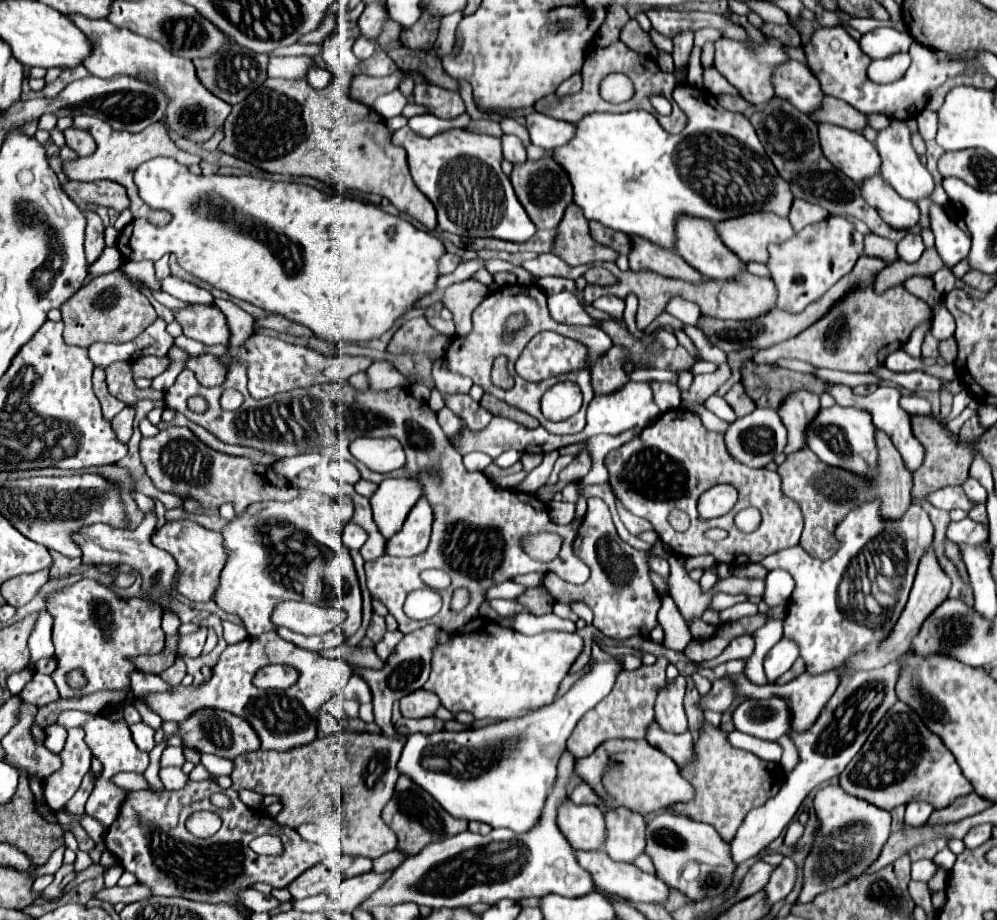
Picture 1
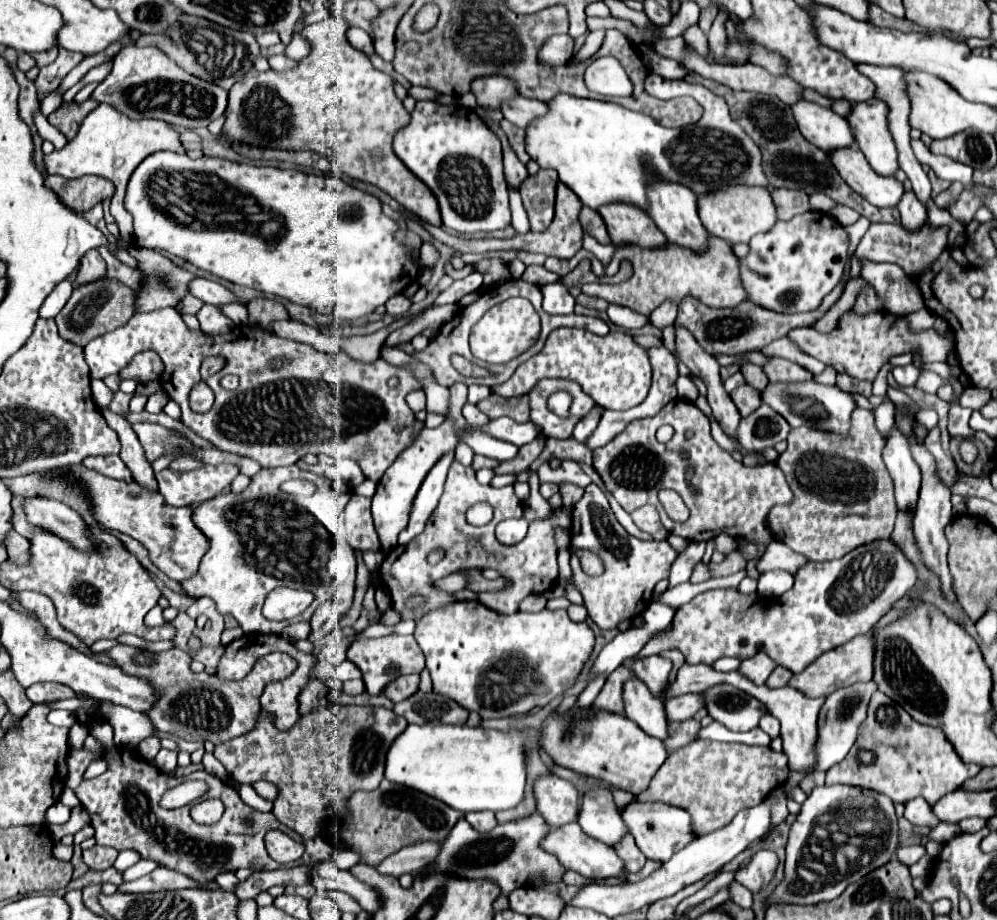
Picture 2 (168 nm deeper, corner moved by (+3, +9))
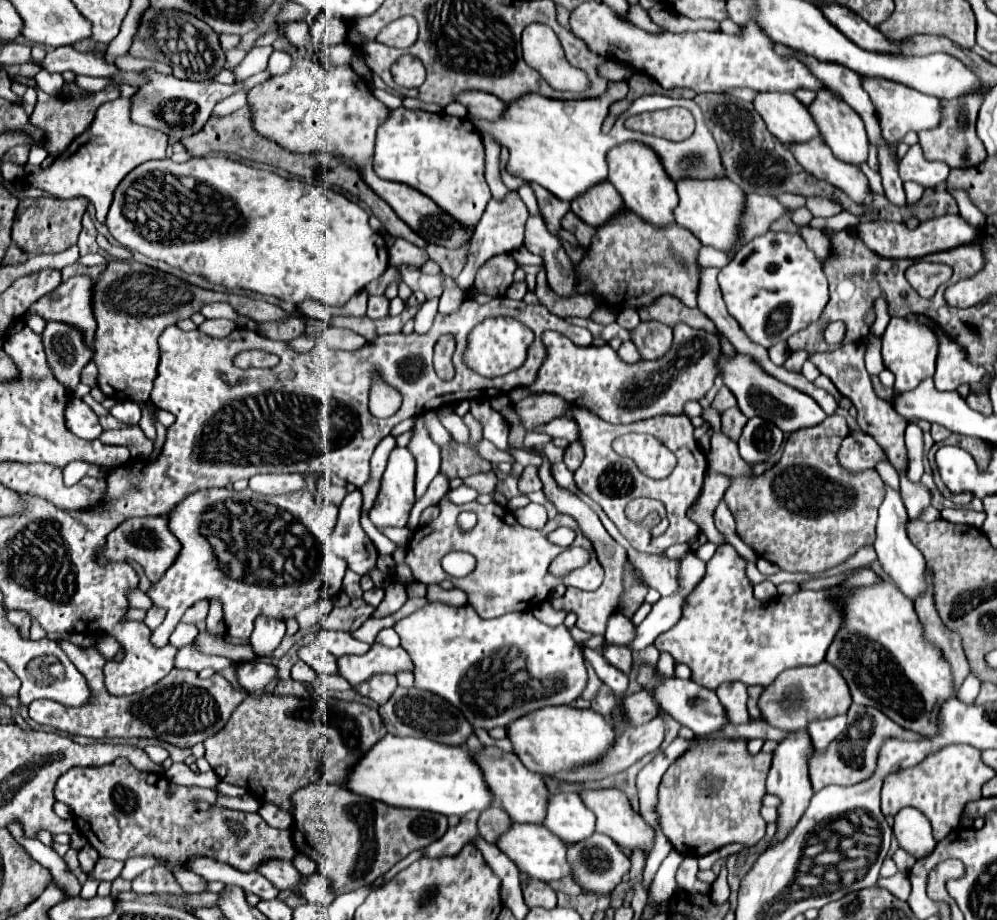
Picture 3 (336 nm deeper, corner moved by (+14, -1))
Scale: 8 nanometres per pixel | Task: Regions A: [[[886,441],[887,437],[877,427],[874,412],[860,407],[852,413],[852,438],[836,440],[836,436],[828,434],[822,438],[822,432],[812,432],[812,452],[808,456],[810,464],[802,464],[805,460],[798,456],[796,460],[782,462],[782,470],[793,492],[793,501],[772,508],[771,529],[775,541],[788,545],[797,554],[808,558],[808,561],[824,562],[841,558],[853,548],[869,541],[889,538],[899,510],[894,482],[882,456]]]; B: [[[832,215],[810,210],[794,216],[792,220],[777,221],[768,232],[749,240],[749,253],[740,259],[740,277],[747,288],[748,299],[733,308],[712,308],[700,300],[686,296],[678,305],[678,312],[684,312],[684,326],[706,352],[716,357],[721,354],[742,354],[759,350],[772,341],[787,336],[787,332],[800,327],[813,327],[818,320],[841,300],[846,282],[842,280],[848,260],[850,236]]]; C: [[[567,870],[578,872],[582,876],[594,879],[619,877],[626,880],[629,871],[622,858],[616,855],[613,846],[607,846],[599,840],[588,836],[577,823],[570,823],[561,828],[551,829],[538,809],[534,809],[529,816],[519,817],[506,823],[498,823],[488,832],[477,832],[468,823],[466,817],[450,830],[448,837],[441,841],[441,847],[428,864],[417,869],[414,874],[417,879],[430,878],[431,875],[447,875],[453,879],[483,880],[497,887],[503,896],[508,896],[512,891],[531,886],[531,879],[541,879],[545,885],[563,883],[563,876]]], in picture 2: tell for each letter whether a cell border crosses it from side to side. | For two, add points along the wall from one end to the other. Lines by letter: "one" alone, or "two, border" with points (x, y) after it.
A: one
B: two, border (841, 279), (821, 300), (819, 305), (809, 311), (791, 313), (775, 311), (747, 299)
C: two, border (551, 829), (543, 838), (542, 846), (567, 869)

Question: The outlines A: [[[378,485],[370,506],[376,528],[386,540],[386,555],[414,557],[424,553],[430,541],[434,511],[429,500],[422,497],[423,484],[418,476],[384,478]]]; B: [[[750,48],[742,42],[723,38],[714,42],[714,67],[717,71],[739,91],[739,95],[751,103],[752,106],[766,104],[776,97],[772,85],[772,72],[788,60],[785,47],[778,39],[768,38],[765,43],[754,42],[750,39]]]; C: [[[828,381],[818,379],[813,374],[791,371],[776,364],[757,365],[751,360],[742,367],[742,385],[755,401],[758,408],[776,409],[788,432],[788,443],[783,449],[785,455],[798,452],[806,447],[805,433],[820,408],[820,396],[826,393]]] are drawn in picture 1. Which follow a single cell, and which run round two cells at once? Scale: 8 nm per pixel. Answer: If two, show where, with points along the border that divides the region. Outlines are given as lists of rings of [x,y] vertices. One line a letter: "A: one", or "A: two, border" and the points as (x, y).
A: two, border (422, 497), (409, 509), (401, 528), (386, 540)
B: one
C: two, border (820, 395), (809, 388), (798, 388), (792, 391), (776, 410)

